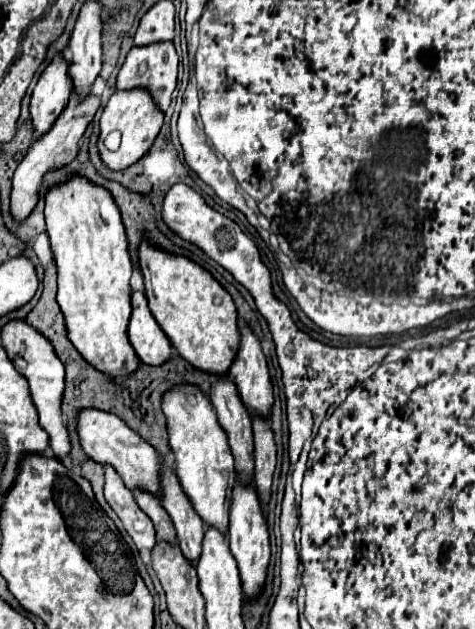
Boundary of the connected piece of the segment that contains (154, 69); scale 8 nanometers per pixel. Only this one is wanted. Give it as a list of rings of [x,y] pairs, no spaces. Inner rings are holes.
[[[153,43],[145,47],[133,47],[123,63],[123,67],[117,73],[117,89],[129,91],[129,89],[145,89],[153,97],[155,105],[161,107],[165,113],[171,105],[171,93],[177,83],[177,53],[171,43]]]

